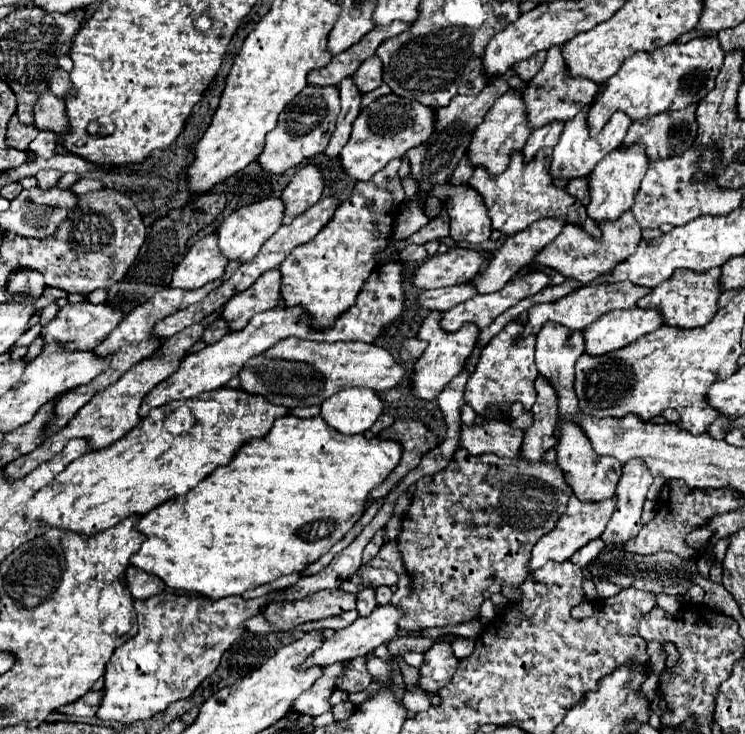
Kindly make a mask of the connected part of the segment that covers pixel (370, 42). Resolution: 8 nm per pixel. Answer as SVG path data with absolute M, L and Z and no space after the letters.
M392 22L388 26L376 26L370 34L366 34L366 38L362 38L362 42L354 44L350 50L344 50L342 54L336 54L328 66L312 70L308 74L308 82L314 86L326 86L326 84L334 84L338 86L340 80L348 74L354 74L354 70L370 56L376 54L376 48L392 38L402 34L404 30L408 30L410 24L406 22Z

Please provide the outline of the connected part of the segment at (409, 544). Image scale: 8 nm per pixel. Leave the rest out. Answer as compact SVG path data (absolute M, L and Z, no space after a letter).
M458 448L444 470L416 482L412 504L408 514L402 518L398 550L412 580L412 594L398 604L406 610L406 616L398 626L408 632L420 632L430 626L466 624L478 618L484 590L490 584L508 584L518 588L530 576L528 562L534 544L554 530L570 496L570 486L556 464L528 460L486 462L482 456L472 456L468 450Z

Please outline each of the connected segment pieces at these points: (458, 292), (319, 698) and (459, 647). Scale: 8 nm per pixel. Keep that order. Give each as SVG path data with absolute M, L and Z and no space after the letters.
M472 282L458 284L458 286L446 286L436 290L426 290L418 296L418 304L426 310L450 310L460 302L466 302L468 298L474 298L478 294L476 286Z
M344 662L326 666L322 678L318 678L308 692L304 692L302 696L296 698L292 710L300 712L300 714L308 714L308 716L320 716L324 712L332 712L330 696L334 690L334 678L338 678L338 674L342 674L342 670L346 670Z
M458 636L456 642L452 644L452 648L454 648L454 654L462 660L464 656L470 656L470 654L472 654L472 650L474 650L474 640L472 640L472 638L464 638L464 636Z

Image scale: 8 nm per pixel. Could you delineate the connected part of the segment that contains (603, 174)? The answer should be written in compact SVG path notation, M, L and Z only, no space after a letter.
M638 142L638 146L626 146L626 150L622 148L612 150L602 162L596 164L596 168L590 174L592 202L588 204L588 216L594 218L596 222L604 222L604 220L616 220L622 212L630 210L640 180L646 174L646 168L648 168L648 158L646 154L642 154L642 142Z

